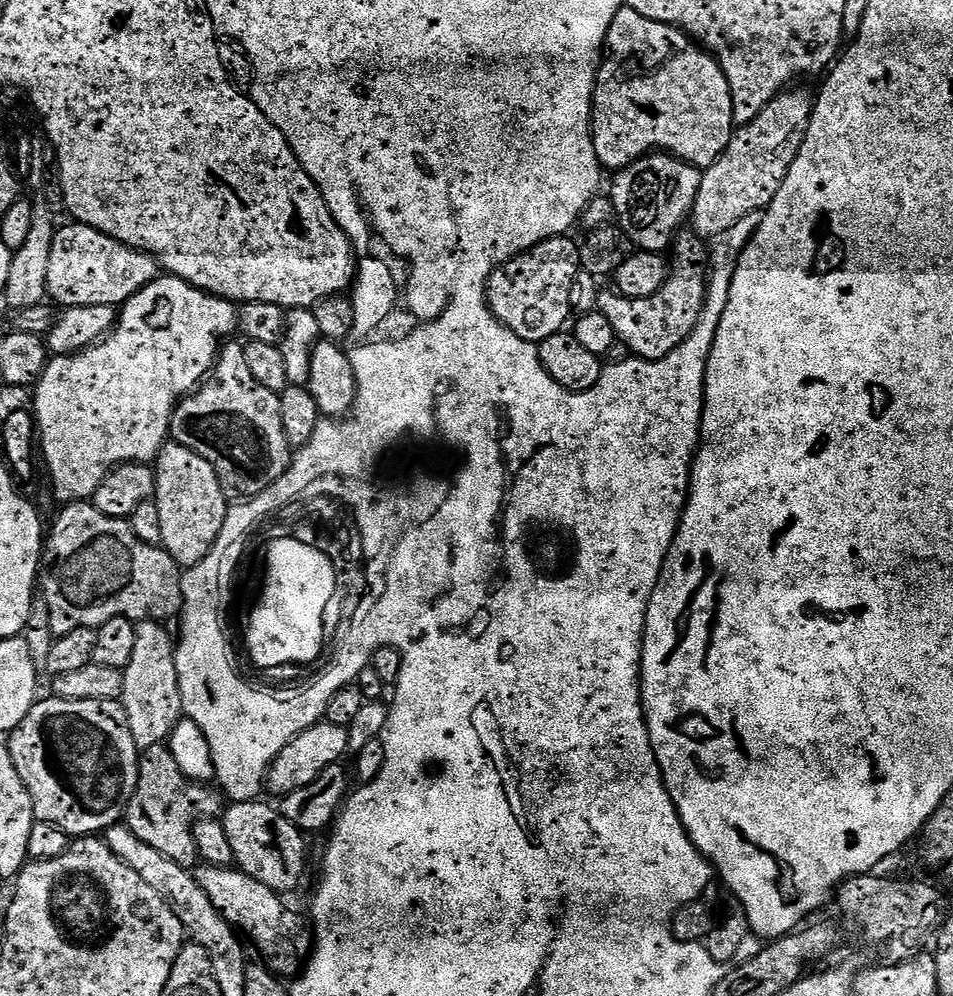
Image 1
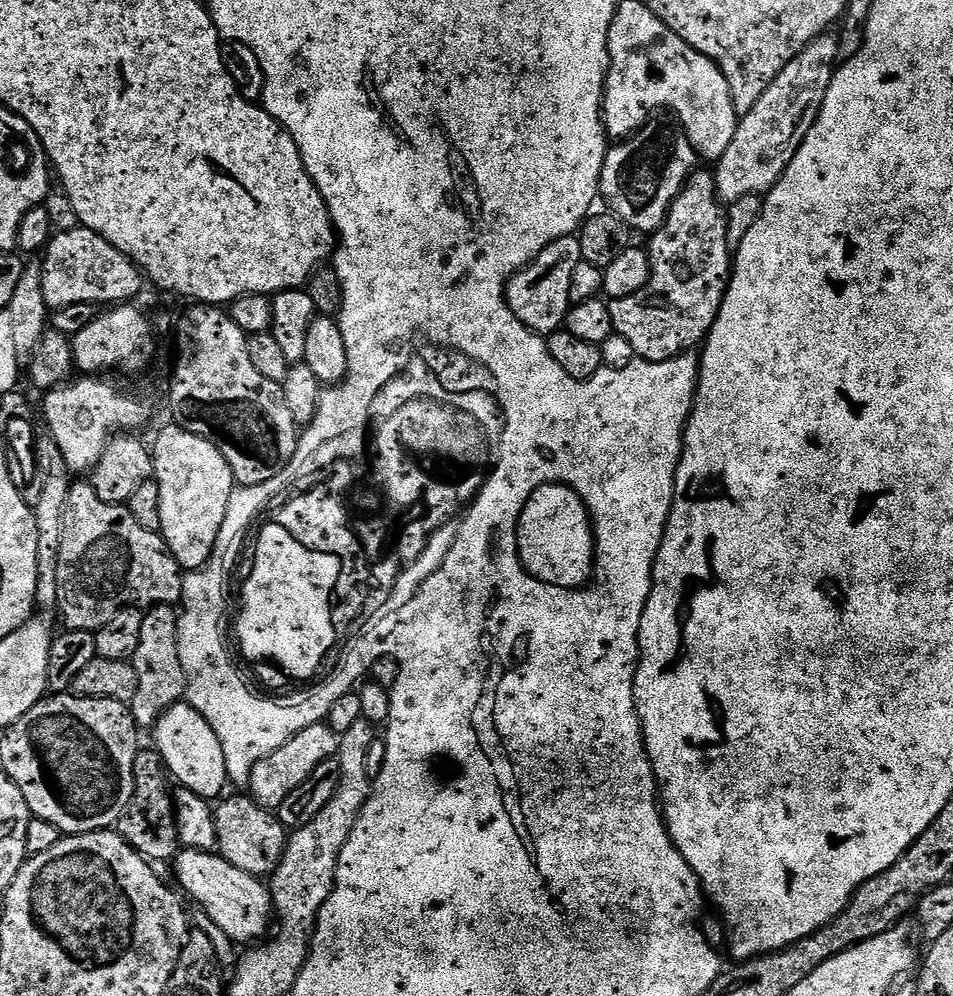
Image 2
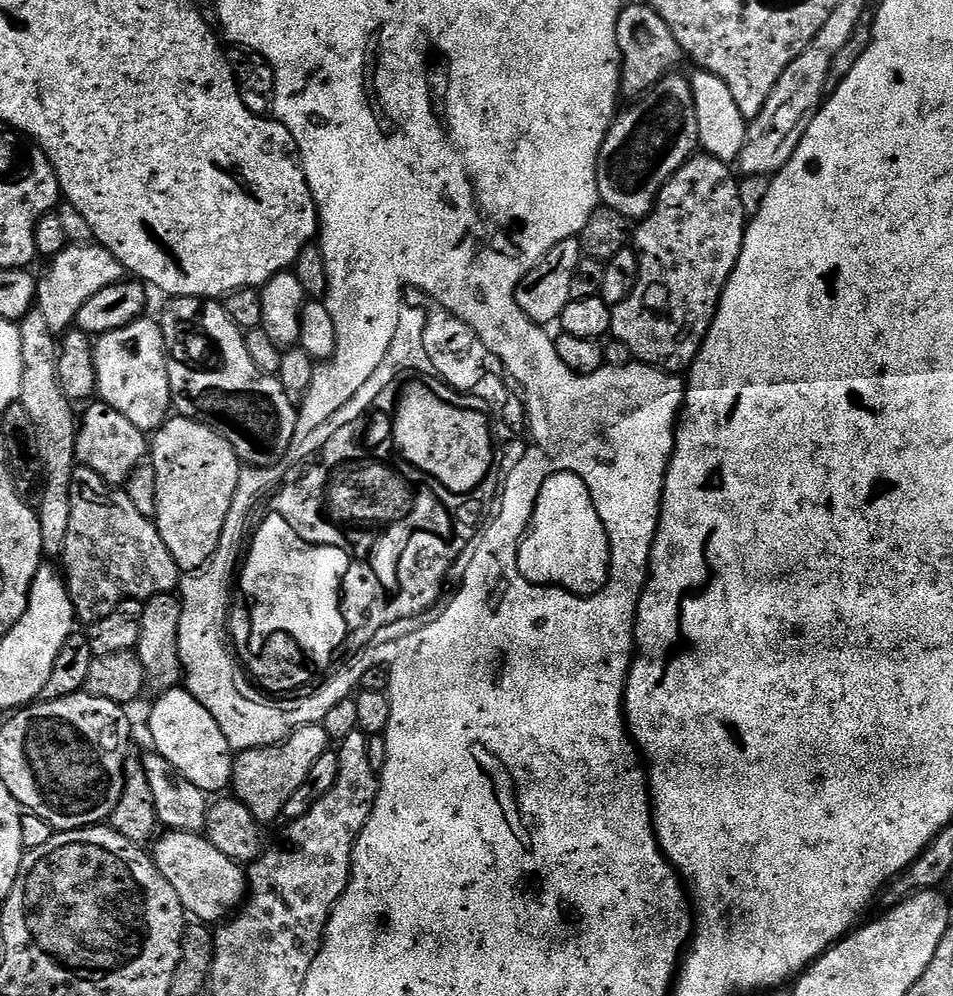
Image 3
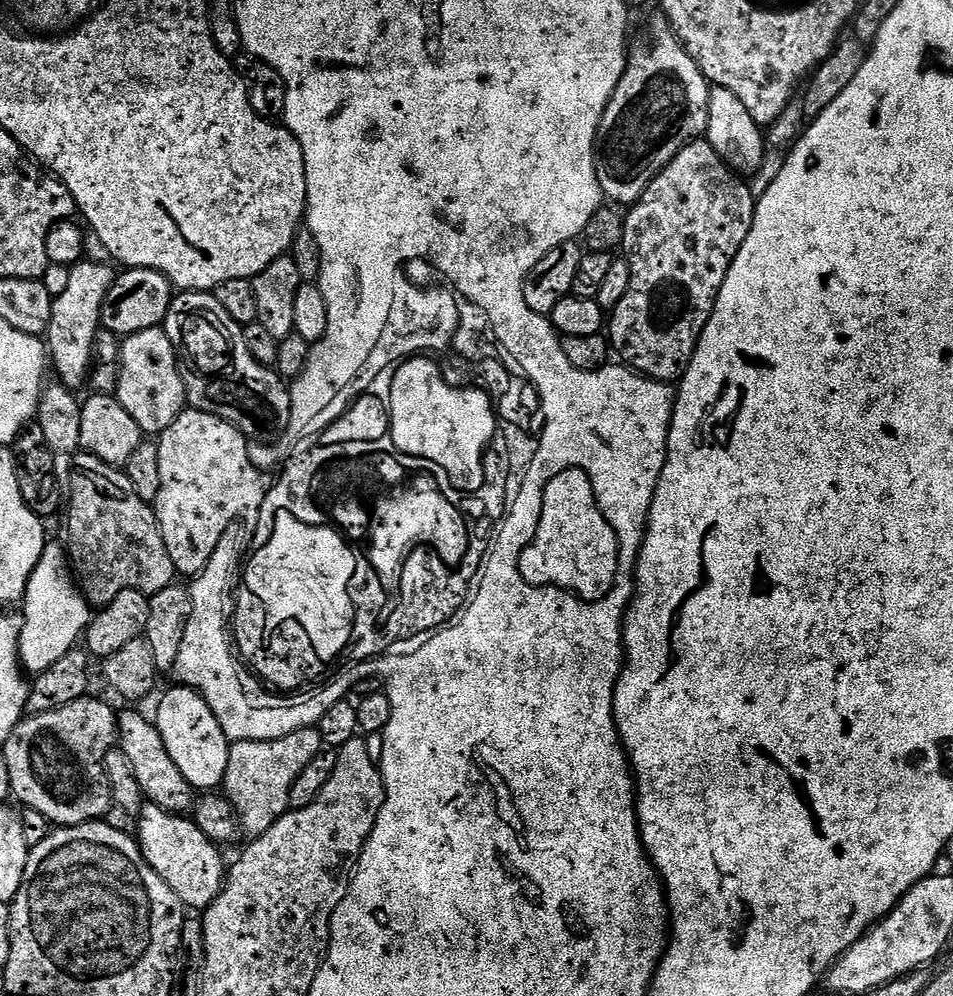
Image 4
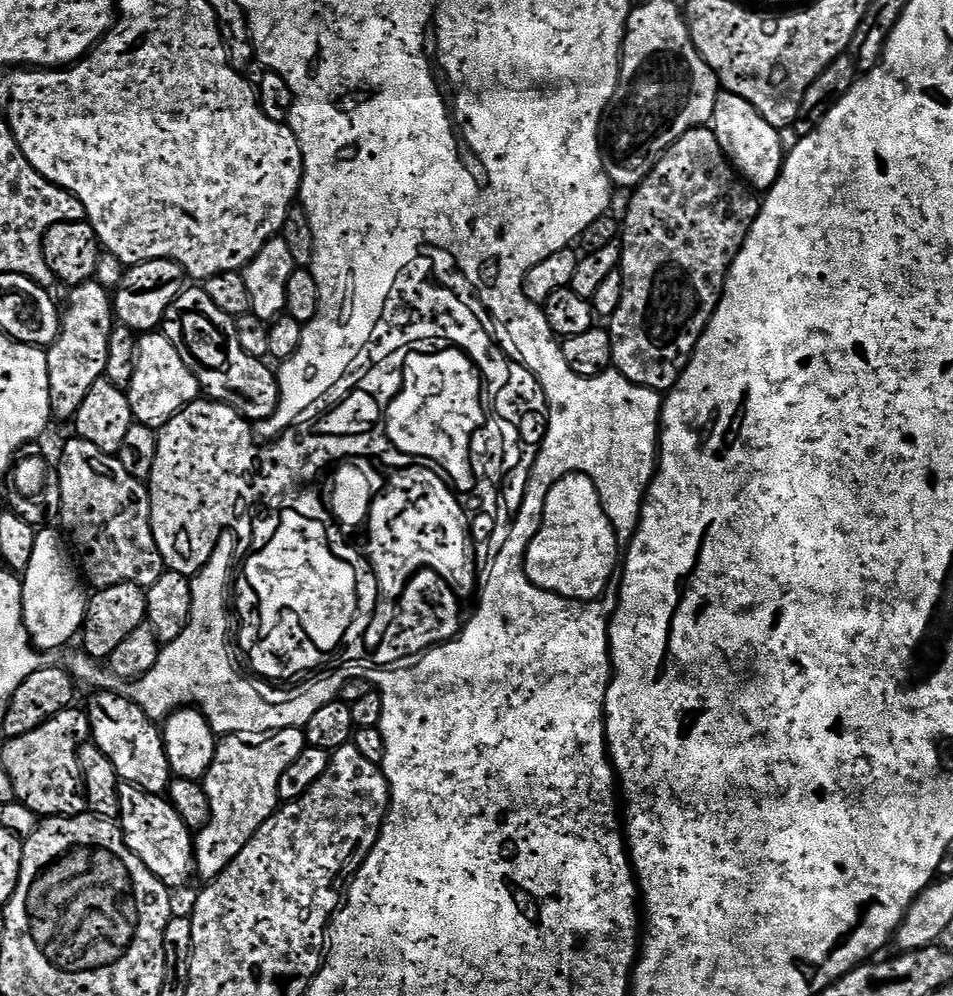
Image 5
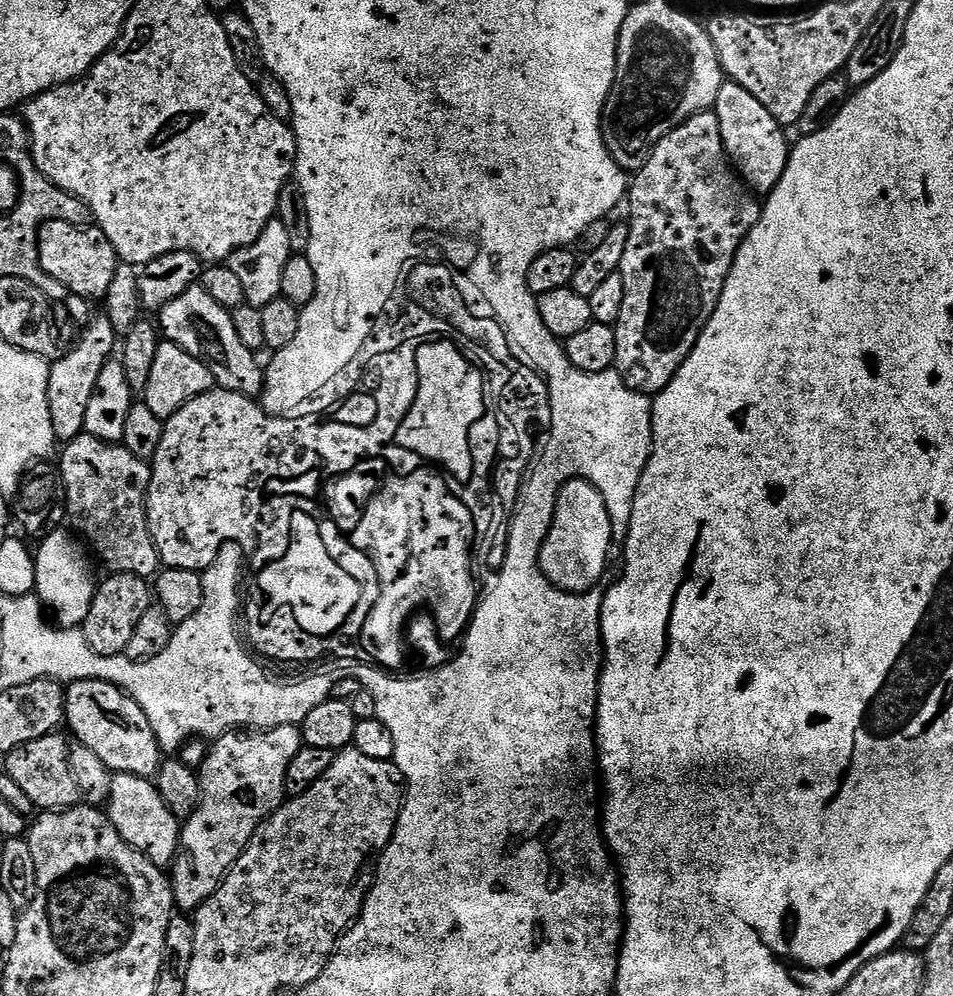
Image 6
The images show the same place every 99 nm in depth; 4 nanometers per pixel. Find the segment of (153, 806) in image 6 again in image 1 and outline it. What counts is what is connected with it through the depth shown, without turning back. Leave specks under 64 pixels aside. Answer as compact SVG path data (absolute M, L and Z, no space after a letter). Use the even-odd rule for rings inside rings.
M235 867L202 868L195 873L195 877L202 890L206 890L206 898L214 902L214 906L227 918L233 928L239 930L245 937L248 935L256 943L256 948L262 955L272 959L270 967L273 972L284 978L292 975L295 977L302 968L300 960L307 961L313 951L314 936L309 929L308 932L304 929L299 914L284 905L285 897Z

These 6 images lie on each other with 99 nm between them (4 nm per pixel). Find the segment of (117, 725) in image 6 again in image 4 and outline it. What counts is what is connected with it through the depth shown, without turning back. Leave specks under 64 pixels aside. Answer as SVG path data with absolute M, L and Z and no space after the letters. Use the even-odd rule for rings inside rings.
M120 712L118 716L118 747L126 754L134 766L134 778L138 778L140 791L151 803L162 810L184 814L193 807L194 789L183 777L174 759L167 753L162 734L151 719L139 716L136 712Z

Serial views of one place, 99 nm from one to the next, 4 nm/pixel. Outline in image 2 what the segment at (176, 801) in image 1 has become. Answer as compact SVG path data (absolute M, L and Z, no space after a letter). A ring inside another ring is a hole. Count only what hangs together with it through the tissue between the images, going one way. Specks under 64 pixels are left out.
M158 751L137 752L134 758L134 794L130 806L120 819L118 831L121 838L149 862L175 861L182 848L176 824L174 788L172 784L168 785L168 782L170 783L170 773Z

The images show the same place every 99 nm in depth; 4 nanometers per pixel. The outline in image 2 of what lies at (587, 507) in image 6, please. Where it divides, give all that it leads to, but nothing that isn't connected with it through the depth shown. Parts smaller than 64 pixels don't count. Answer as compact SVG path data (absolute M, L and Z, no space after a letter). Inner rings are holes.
M544 484L531 495L519 518L516 544L524 571L543 584L560 589L581 589L593 579L592 519L581 496L565 484Z

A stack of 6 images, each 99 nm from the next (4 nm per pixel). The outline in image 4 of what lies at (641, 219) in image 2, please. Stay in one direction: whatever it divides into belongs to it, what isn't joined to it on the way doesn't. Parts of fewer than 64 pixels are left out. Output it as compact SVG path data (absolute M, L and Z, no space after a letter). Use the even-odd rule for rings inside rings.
M656 14L656 17L648 24L648 37L641 44L633 43L628 53L628 64L624 68L622 78L618 82L618 86L614 90L614 94L610 98L610 102L606 106L606 110L602 114L602 122L600 129L596 135L596 173L598 174L598 182L600 183L600 191L613 205L631 206L637 204L642 198L642 194L646 190L646 186L650 186L650 182L654 182L654 178L662 171L669 162L674 158L674 154L678 154L678 150L682 150L692 140L701 139L708 130L708 111L710 110L710 85L708 80L702 74L702 70L698 66L698 62L694 62L694 58L690 58L690 54L682 45L680 39L676 37L675 32L668 25L663 15Z

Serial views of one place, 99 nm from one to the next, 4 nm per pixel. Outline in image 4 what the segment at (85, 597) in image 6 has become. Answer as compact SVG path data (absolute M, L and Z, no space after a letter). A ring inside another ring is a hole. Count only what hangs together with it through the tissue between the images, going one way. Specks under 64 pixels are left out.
M45 543L38 566L34 566L34 574L30 574L23 608L18 659L25 673L39 674L54 666L54 662L58 662L58 658L66 655L71 648L77 647L79 640L76 639L85 635L90 619L90 605L74 579L63 543Z

